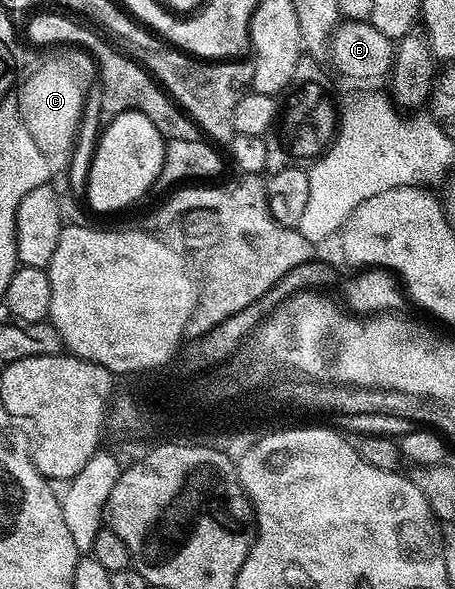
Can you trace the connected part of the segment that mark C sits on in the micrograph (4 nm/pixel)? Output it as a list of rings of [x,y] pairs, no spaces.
[[[64,46],[54,48],[44,54],[44,63],[36,68],[36,72],[27,75],[24,84],[17,89],[18,125],[26,130],[26,138],[44,138],[44,153],[41,154],[42,162],[46,162],[46,174],[42,174],[42,181],[49,185],[54,176],[65,173],[70,167],[76,142],[76,134],[80,126],[80,118],[84,108],[84,102],[90,92],[90,88],[97,81],[97,63],[92,54],[81,47]]]

